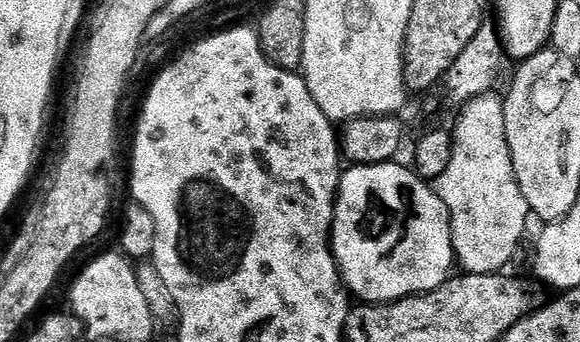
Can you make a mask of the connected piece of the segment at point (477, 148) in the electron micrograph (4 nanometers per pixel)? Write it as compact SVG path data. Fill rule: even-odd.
M486 92L466 104L459 110L460 117L452 129L454 137L452 158L448 168L434 181L437 195L449 210L450 228L453 235L453 249L457 264L472 275L499 274L516 253L531 216L528 203L520 192L512 169L511 151L508 149L506 130L504 129L504 101L493 92Z

